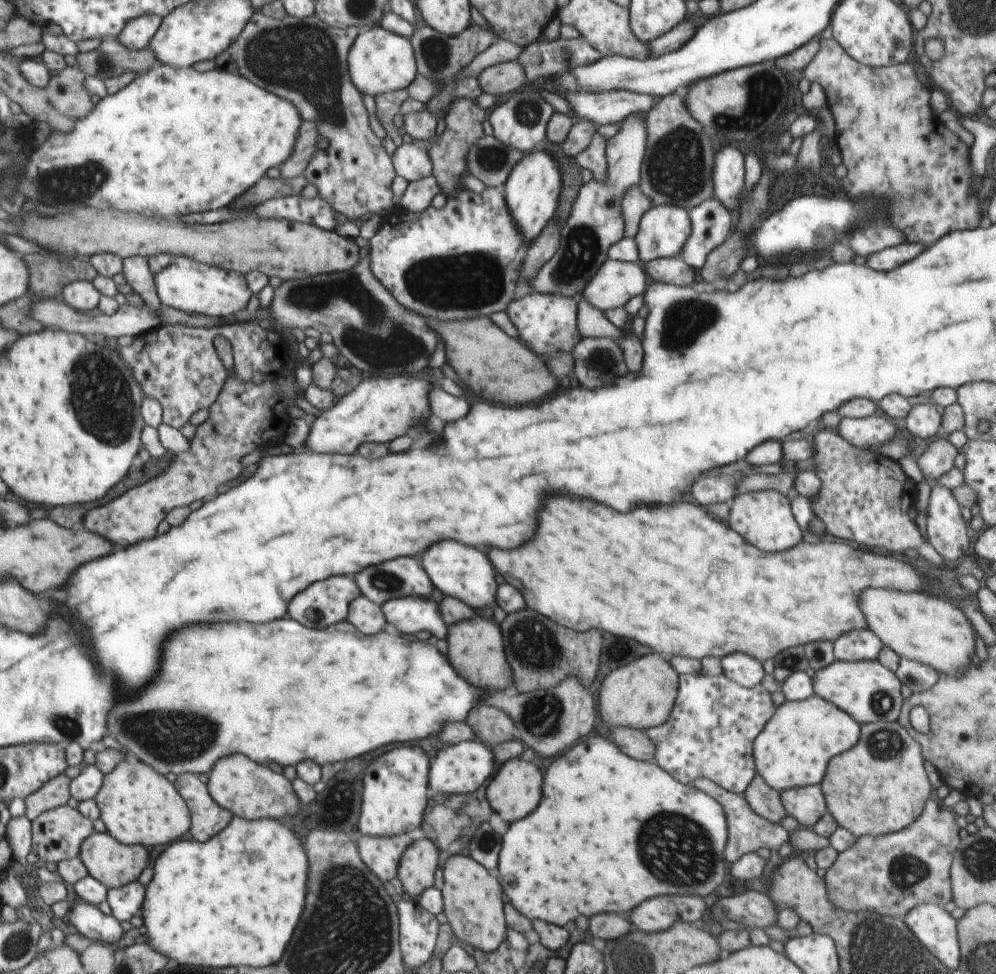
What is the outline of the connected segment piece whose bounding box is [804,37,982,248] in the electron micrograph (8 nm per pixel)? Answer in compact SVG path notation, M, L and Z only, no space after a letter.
M819 39L819 49L804 68L804 76L811 83L818 83L827 94L826 114L832 110L836 118L836 140L842 150L842 162L848 170L844 190L852 196L886 198L892 206L886 208L888 222L906 236L906 242L920 242L924 248L952 230L970 230L980 226L980 200L977 192L980 182L972 178L970 152L962 138L950 132L944 124L932 118L930 92L916 78L910 61L887 67L860 65L857 60L831 39Z

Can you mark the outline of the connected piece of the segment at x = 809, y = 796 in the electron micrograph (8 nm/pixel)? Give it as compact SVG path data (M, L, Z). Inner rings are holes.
M808 785L795 789L786 789L780 792L781 803L788 815L793 816L803 827L812 829L820 817L827 812L827 804L823 795L821 785Z

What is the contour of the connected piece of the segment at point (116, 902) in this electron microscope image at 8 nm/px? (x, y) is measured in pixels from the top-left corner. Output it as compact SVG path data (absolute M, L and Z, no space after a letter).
M131 882L117 889L107 889L107 901L111 906L111 914L120 922L130 920L143 908L144 886L140 882Z

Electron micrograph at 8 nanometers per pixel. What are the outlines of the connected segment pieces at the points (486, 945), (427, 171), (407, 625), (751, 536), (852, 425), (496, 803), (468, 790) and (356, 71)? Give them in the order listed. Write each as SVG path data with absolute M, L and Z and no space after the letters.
M466 852L449 857L442 869L443 912L453 934L463 945L471 944L486 952L495 951L502 944L508 930L502 900L503 890L497 873L489 871Z
M402 143L391 156L396 175L402 175L408 182L419 181L433 174L433 162L423 143Z
M406 597L385 602L381 609L391 629L398 634L418 634L427 629L439 639L449 630L436 611L437 606L432 598Z
M768 489L738 493L729 506L728 526L760 550L777 553L790 550L802 541L803 530L791 511L790 500L779 491Z
M882 411L865 419L841 418L836 431L850 446L878 448L896 432L898 421L891 421Z
M520 757L508 760L501 766L498 774L490 780L490 785L486 790L487 801L494 812L497 812L504 822L510 824L523 819L526 814L532 812L534 806L538 806L543 777L538 766L534 765L532 761L527 762Z
M464 741L458 744L438 747L438 752L431 757L429 770L429 788L431 794L442 793L445 797L450 794L470 795L492 776L496 768L496 758L490 746L480 741Z
M382 26L357 34L347 54L347 65L354 86L360 94L370 96L407 89L417 74L417 60L411 39L390 32Z

